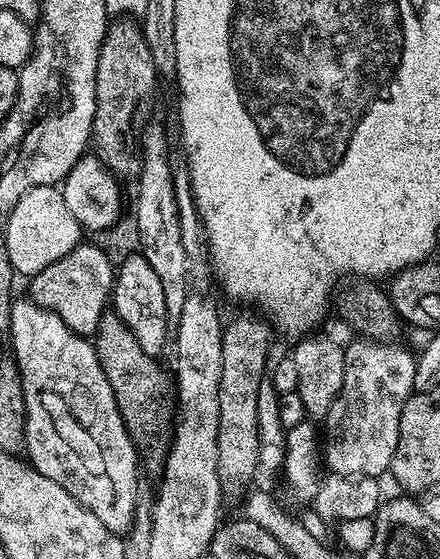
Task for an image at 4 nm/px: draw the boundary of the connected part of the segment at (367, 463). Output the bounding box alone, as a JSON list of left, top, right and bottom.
[325,340,417,478]

